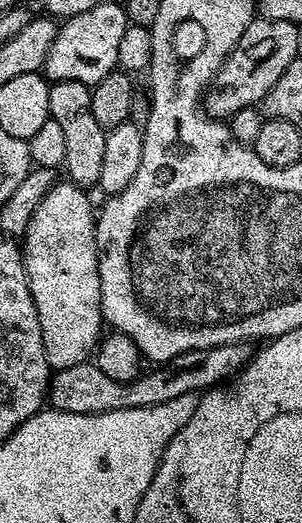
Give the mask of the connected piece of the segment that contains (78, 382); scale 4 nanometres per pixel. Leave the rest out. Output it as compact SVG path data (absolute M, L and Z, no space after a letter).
M249 342L224 344L214 348L197 348L193 352L178 356L172 361L171 367L157 366L152 369L154 372L142 371L137 379L127 382L107 378L107 374L103 374L103 370L99 370L95 362L67 366L56 369L50 375L47 400L56 411L71 414L99 414L111 410L127 410L162 404L171 402L171 398L201 394L206 390L213 390L224 385L221 383L228 376L236 377L254 355L254 345Z

